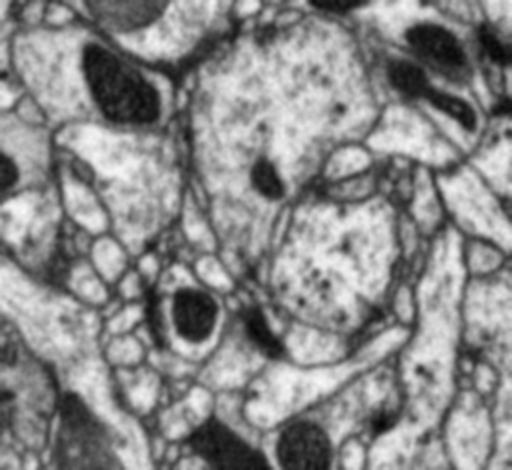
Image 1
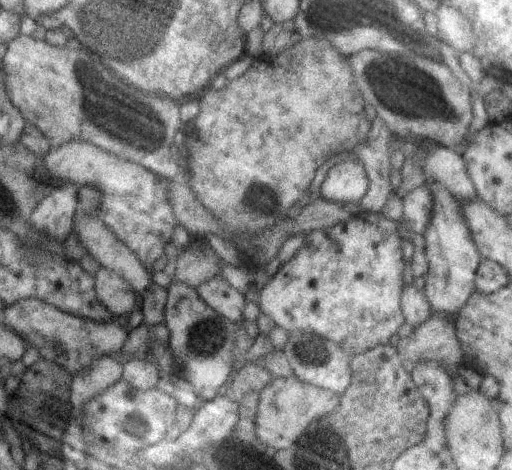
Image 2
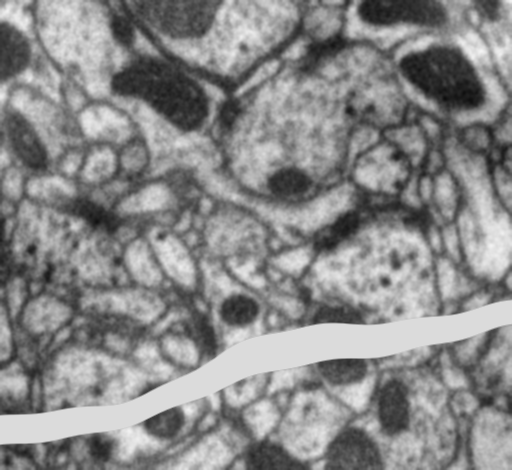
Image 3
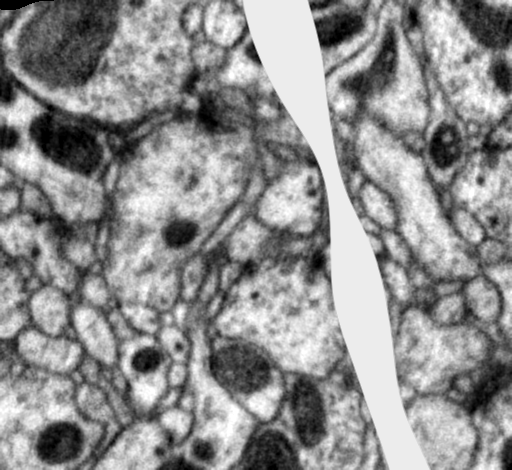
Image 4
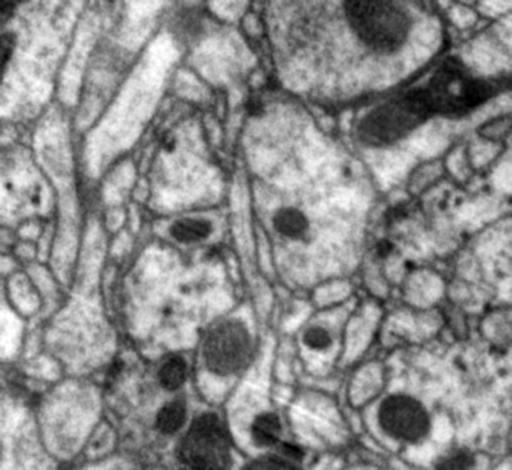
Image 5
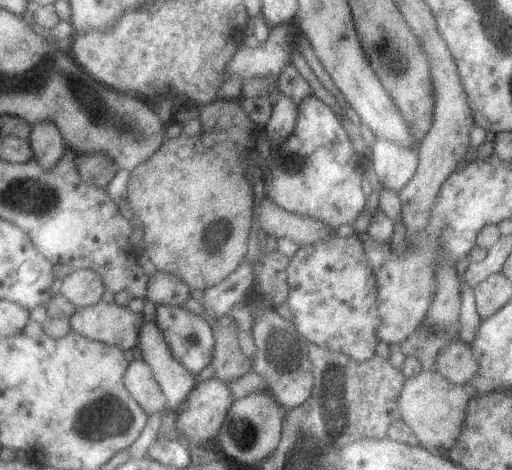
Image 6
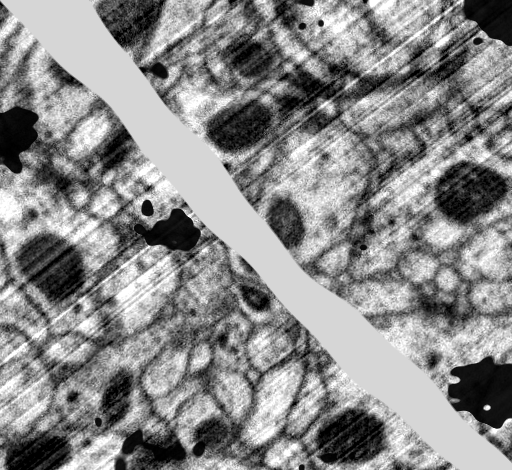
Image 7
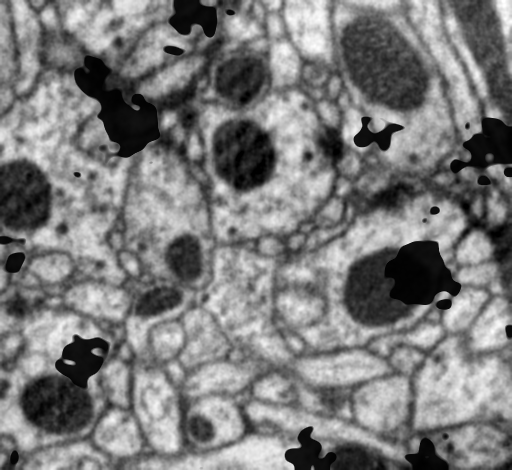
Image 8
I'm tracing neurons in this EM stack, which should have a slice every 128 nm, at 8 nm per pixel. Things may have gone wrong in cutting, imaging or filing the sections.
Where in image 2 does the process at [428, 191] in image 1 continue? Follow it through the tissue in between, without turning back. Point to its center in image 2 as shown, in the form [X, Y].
[417, 207]

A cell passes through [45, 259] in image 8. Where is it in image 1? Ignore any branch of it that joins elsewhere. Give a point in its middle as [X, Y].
[110, 259]

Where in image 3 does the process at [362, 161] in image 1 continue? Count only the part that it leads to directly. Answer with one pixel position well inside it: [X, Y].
[382, 170]

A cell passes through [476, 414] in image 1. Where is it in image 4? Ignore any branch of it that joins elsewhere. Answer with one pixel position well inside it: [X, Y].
[445, 440]

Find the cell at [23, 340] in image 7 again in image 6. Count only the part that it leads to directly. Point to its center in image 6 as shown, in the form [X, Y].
[458, 364]

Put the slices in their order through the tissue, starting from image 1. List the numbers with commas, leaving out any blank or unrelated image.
1, 2, 3, 4, 5, 6, 7, 8

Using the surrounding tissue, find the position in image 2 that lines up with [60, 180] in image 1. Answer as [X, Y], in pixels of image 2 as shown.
[70, 208]

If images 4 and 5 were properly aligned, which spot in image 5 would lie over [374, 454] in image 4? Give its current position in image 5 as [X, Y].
[93, 433]

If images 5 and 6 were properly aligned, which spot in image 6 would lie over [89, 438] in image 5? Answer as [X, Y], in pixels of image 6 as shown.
[422, 438]

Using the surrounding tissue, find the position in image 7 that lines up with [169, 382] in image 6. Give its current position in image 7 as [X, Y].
[284, 389]

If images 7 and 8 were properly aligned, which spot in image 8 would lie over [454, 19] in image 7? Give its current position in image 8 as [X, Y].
[43, 0]

